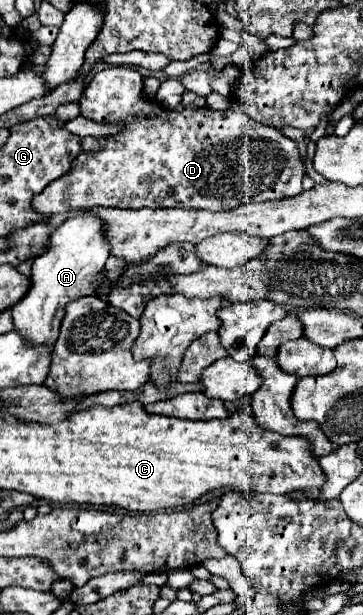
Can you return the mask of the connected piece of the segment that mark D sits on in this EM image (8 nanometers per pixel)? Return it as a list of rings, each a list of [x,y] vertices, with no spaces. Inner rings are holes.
[[[114,66],[114,68],[106,68],[102,72],[98,72],[90,84],[86,86],[82,98],[80,98],[80,108],[82,108],[82,116],[96,120],[96,122],[116,122],[124,126],[124,132],[106,140],[100,140],[104,144],[104,150],[100,152],[82,152],[76,162],[72,164],[72,170],[68,176],[58,178],[56,182],[52,182],[52,186],[46,186],[44,192],[36,194],[36,198],[32,200],[32,208],[38,214],[60,214],[60,212],[70,212],[74,208],[94,208],[94,206],[110,206],[110,208],[198,208],[198,210],[212,210],[212,212],[220,212],[220,210],[232,210],[244,202],[266,202],[266,200],[280,200],[280,198],[290,198],[302,192],[302,176],[304,176],[304,164],[300,160],[300,152],[294,140],[286,138],[278,128],[272,126],[264,126],[260,122],[252,122],[252,118],[246,114],[246,110],[242,108],[242,104],[238,100],[230,102],[228,110],[212,110],[212,108],[184,108],[182,112],[174,112],[174,110],[166,110],[162,104],[158,102],[146,102],[142,100],[142,78],[116,78],[116,74],[136,74],[136,70],[124,68],[124,66]]]

